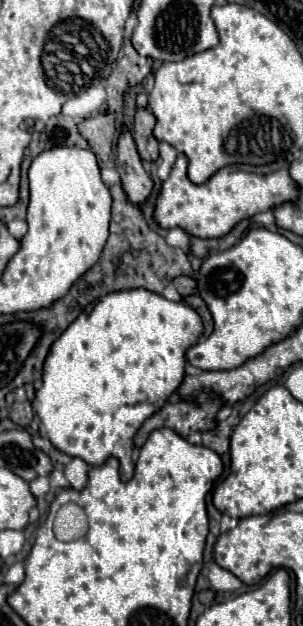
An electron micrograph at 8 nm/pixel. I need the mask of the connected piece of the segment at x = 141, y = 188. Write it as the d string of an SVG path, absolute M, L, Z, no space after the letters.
M130 132L120 134L118 150L116 150L116 170L122 178L122 188L128 196L128 202L132 202L136 206L144 204L154 188L154 182L142 166L142 160L136 152Z

